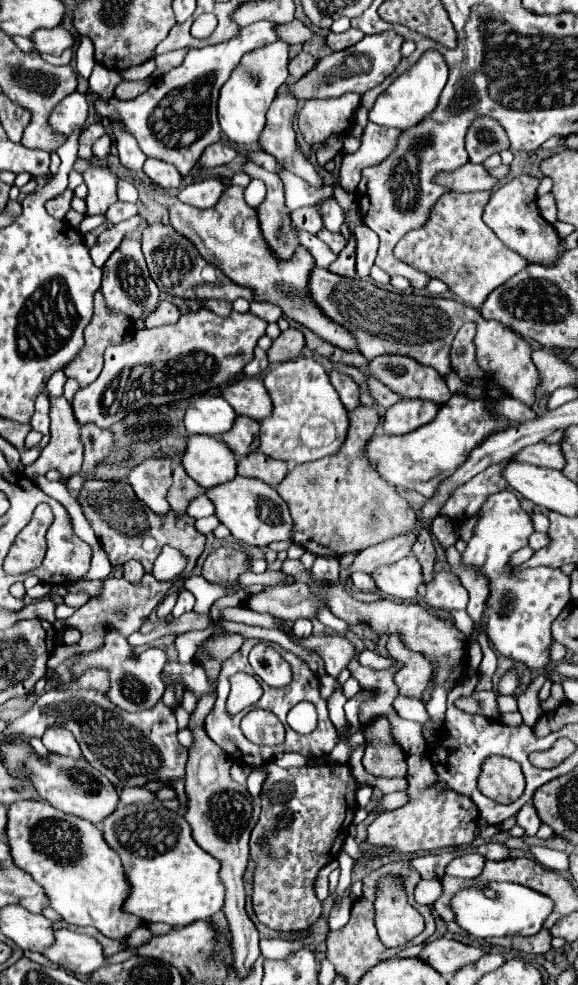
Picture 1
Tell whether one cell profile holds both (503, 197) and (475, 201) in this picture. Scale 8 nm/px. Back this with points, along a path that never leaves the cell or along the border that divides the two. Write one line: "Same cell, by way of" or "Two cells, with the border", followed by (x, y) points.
Two cells, with the border (493, 189), (492, 197), (484, 208), (483, 221), (510, 250), (515, 250), (524, 258), (527, 258), (529, 263)

